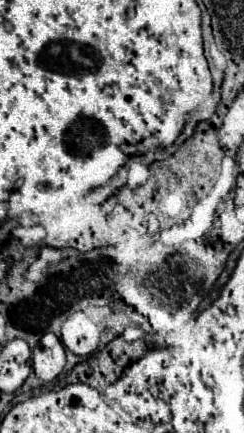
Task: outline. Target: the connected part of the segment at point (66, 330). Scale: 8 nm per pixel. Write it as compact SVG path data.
M75 312L65 320L61 340L73 354L91 356L99 344L99 328L83 312Z

